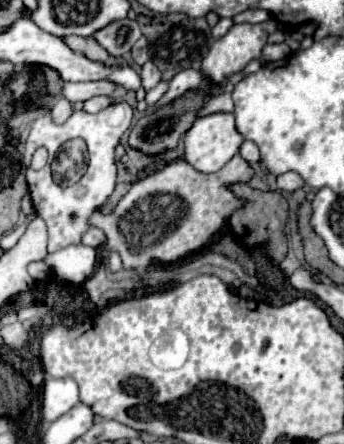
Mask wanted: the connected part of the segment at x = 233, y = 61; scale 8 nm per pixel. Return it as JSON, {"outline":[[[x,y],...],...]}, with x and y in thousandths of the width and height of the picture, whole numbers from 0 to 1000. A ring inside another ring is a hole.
{"outline":[[[799,45],[759,54],[683,54],[637,86],[590,131],[584,162],[619,189],[654,189],[677,167],[701,162],[730,135],[759,131],[776,81],[805,68]]]}

